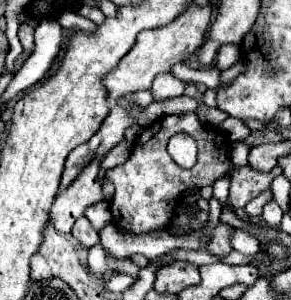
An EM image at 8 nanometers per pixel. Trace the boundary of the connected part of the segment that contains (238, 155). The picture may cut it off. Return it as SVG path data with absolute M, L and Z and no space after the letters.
M243 141L234 142L229 151L229 157L237 167L239 165L245 165L247 163L247 155L249 155L249 151L251 151L251 147L247 145L247 143L243 143Z

